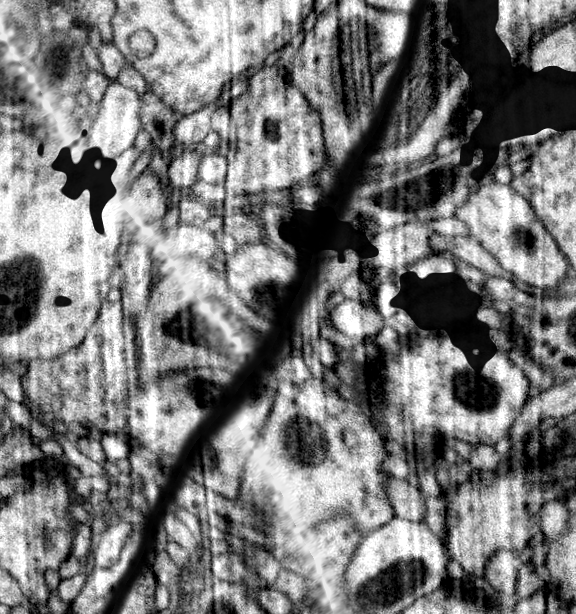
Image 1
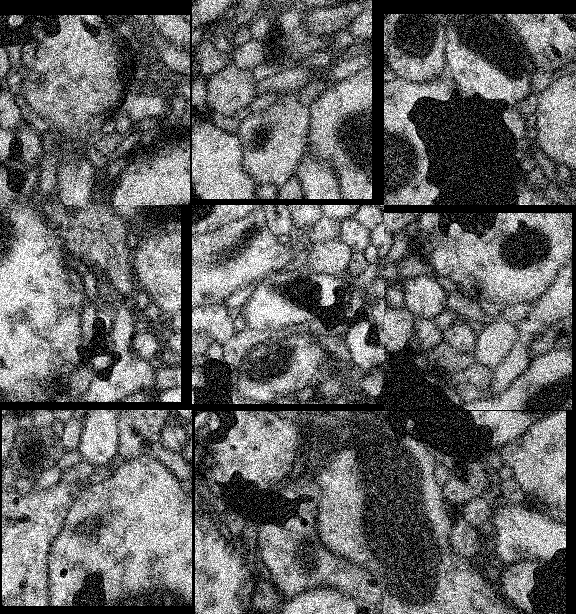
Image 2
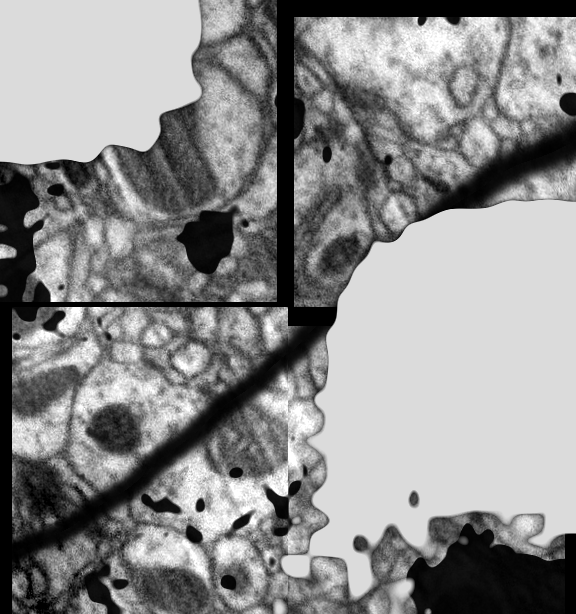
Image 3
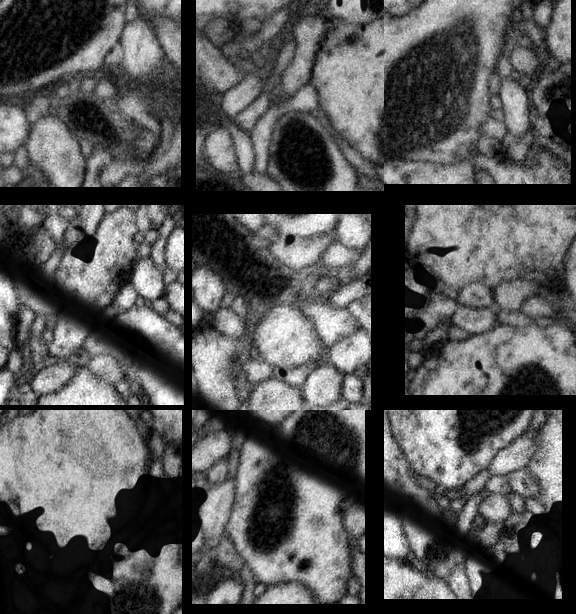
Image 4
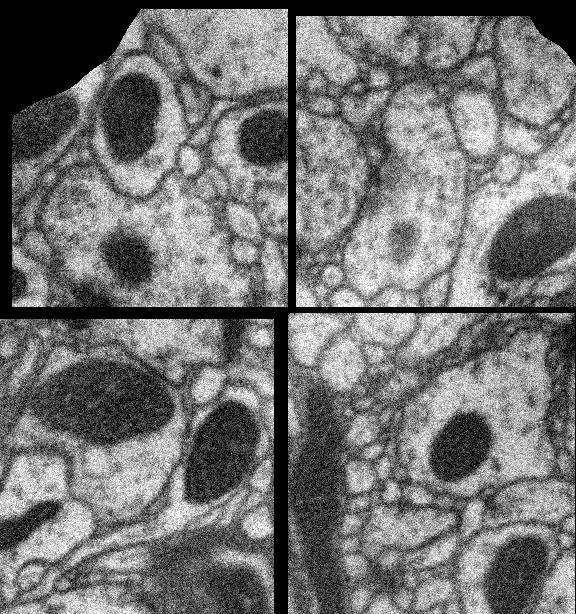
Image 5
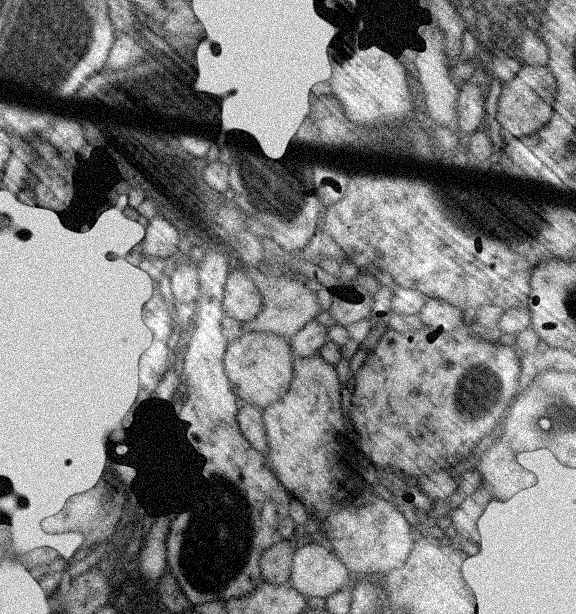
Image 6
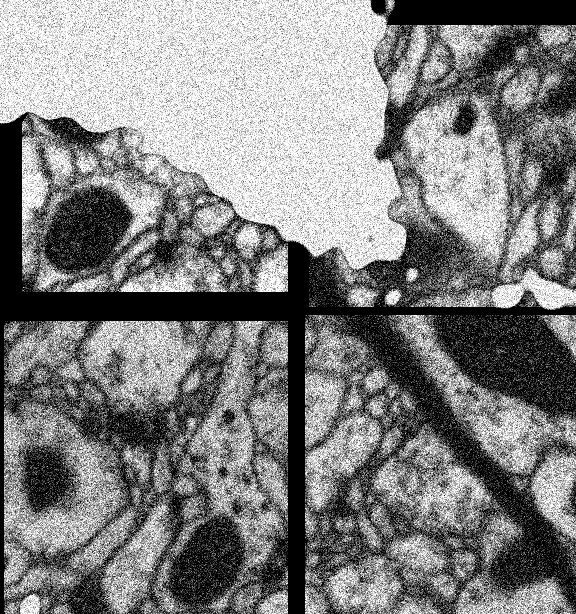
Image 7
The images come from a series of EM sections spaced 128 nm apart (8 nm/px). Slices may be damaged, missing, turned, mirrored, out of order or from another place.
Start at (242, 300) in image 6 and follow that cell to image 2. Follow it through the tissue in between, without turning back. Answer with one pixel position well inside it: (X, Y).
(332, 256)

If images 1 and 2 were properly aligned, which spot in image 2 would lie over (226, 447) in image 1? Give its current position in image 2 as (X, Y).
(284, 137)

